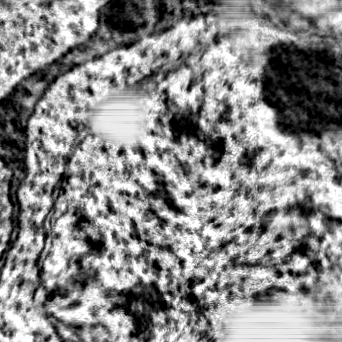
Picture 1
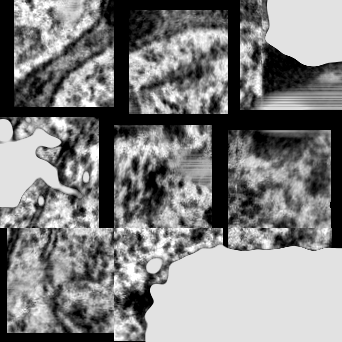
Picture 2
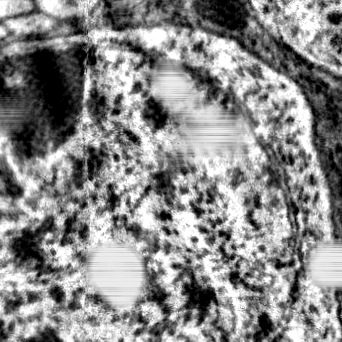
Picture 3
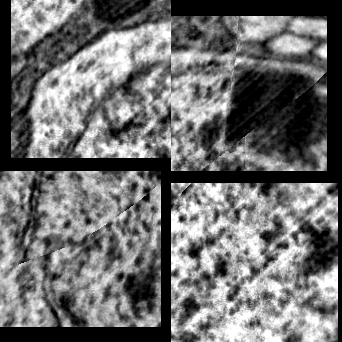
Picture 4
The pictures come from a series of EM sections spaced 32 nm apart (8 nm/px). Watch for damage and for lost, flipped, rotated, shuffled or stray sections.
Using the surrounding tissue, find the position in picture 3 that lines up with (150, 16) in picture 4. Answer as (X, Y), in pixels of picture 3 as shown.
(196, 22)

